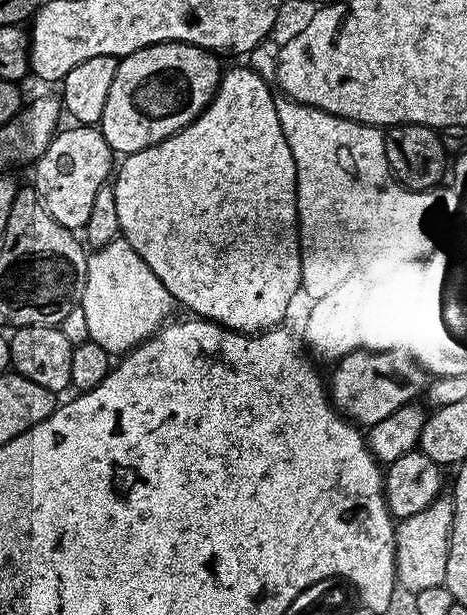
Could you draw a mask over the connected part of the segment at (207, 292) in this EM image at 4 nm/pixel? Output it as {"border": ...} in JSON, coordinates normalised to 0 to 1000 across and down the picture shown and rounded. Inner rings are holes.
{"border":[[[518,107],[480,119],[465,141],[456,163],[392,211],[362,221],[321,241],[274,249],[268,260],[257,262],[240,294],[246,315],[246,337],[255,346],[257,382],[281,400],[289,400],[289,413],[332,439],[332,452],[358,465],[373,489],[396,501],[407,501],[415,515],[450,520],[505,540],[567,540],[574,533],[591,533],[619,507],[627,486],[645,475],[645,387],[636,367],[636,278],[632,257],[623,250],[623,237],[615,237],[615,224],[606,224],[606,205],[597,205],[597,185],[589,185],[587,145],[576,145],[578,132],[557,124],[542,111]]]}

